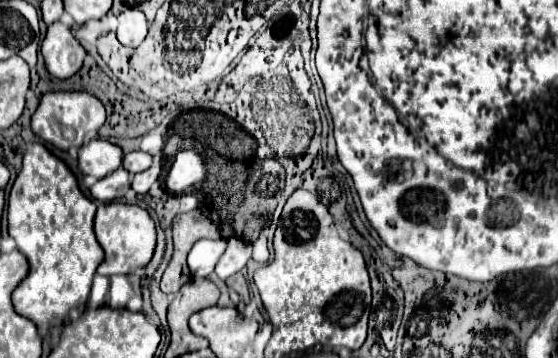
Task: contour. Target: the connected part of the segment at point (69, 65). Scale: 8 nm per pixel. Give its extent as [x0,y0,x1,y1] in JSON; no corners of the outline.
[42,21,86,79]

